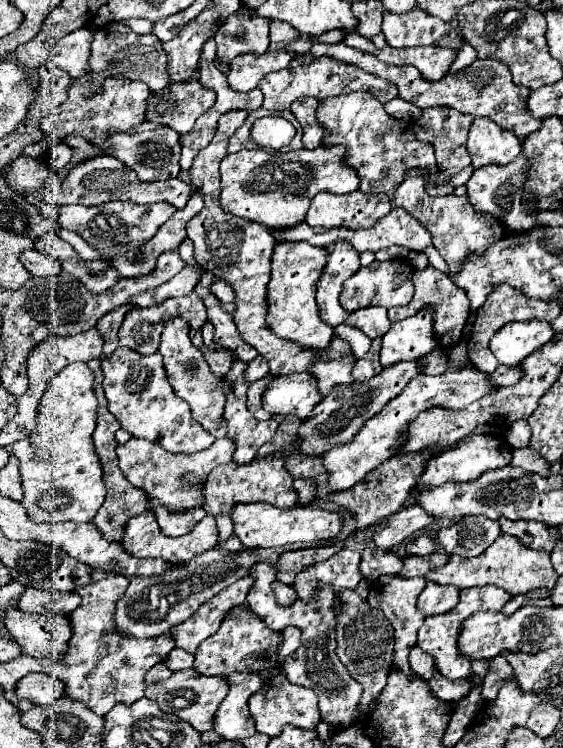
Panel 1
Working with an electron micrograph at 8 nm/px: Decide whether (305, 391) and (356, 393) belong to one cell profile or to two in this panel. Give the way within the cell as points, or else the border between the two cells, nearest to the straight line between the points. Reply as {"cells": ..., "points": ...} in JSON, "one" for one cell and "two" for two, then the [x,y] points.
{"cells":"two","points":[[303,422],[309,420],[309,418],[312,416],[312,413],[314,412],[314,409],[320,404],[320,401],[322,401],[323,398]]}

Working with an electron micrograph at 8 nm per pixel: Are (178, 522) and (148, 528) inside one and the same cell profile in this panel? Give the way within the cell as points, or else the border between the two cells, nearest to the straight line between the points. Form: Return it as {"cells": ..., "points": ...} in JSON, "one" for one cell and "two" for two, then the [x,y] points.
{"cells":"two","points":[[150,509],[156,516],[160,531],[164,535],[173,538],[187,535],[209,514]]}

